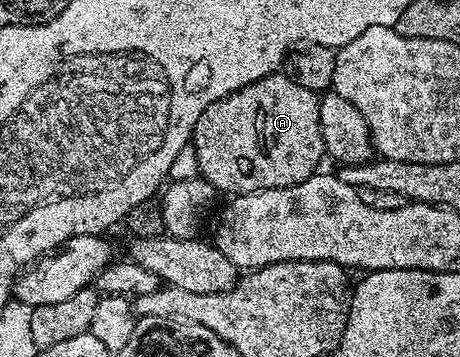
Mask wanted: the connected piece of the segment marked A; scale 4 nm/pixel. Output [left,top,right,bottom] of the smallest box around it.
[193,72,325,196]

